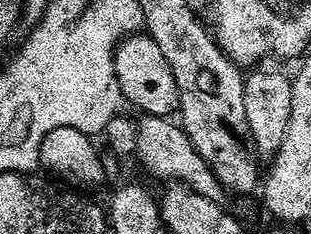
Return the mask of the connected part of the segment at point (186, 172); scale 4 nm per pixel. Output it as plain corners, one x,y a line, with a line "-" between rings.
144,115
137,122
136,128
138,129
138,141
136,142
135,158
140,159
141,165
154,178
175,181
207,199
220,201
223,200
222,197
225,198
226,192
221,187
218,177
214,177
210,165
206,165
206,161
202,159
198,149
194,149
190,137
179,122
162,115

